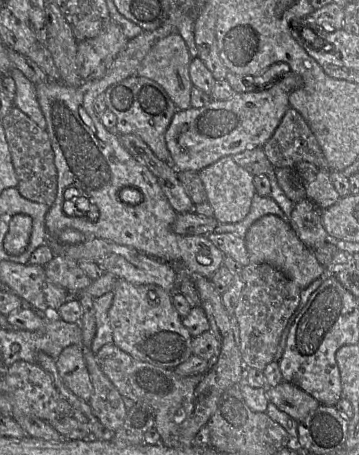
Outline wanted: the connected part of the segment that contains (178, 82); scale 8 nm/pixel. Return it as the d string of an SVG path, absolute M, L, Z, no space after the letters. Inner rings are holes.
M178 33L159 40L139 64L136 75L160 85L179 110L191 108L193 84L189 75L192 57Z

